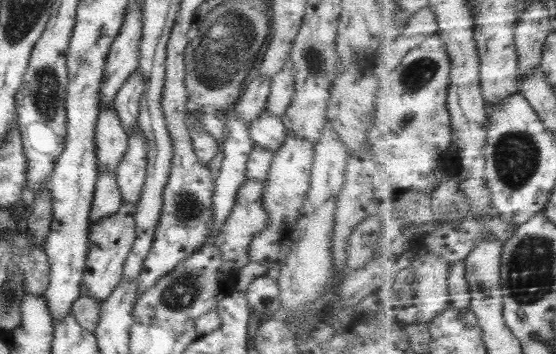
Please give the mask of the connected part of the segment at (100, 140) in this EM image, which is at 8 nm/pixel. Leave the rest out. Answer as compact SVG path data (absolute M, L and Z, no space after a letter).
M114 105L102 107L96 123L96 157L99 171L116 170L128 148L128 137Z

